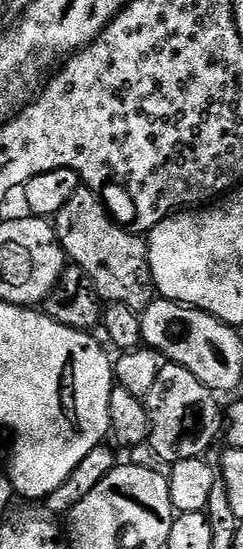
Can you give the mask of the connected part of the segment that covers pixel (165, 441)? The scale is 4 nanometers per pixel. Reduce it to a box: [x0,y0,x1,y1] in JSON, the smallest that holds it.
[144,363,224,466]

